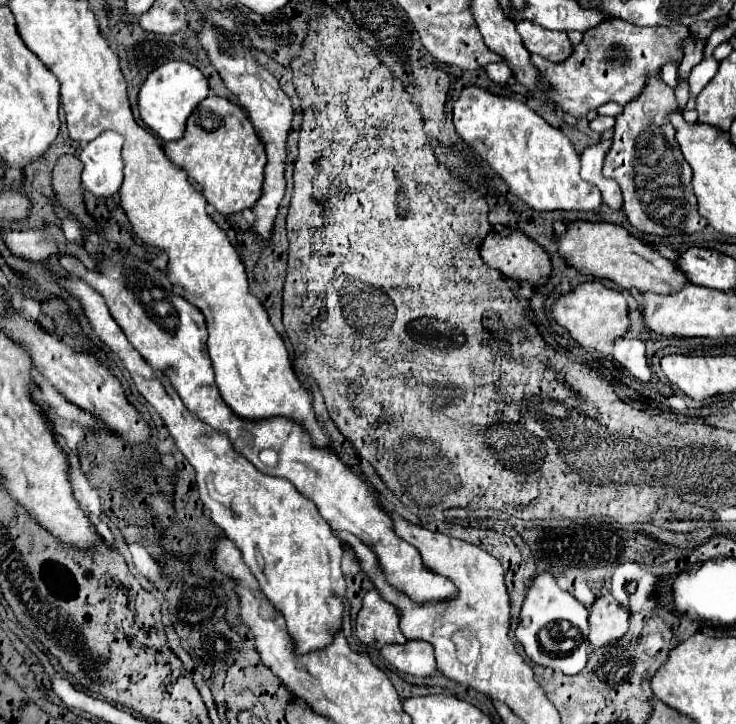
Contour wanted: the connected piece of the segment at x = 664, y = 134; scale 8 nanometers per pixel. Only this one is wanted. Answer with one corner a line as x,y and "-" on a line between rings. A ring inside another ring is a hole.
648,78
644,94
624,106
624,112
616,116
614,126
614,142
610,152
604,158
604,176
618,182
624,194
624,212
628,222
642,234
656,236
676,236
676,234
694,234
708,226
704,218
698,214
698,202
692,194
692,168
684,160
678,142
674,138
674,128
668,120
670,112
678,112
674,90
664,84
660,78

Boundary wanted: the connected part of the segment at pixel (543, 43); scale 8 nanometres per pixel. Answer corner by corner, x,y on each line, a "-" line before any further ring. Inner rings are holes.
528,20
518,22
516,30
530,54
538,54
550,62
564,62
572,54
572,44
566,32
544,30

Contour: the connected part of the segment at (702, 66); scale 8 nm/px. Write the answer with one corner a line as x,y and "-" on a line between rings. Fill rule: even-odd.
704,58
698,66
692,68
692,74
688,78
690,98
696,98
700,94
700,90
706,86
706,82
710,82
710,78
716,74
716,70
718,70
718,62
714,58

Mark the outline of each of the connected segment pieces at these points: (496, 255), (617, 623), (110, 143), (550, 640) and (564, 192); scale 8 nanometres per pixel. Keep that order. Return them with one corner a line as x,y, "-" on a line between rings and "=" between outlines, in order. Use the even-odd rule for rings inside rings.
514,230
510,236
500,236
498,232
490,232
486,236
486,240
482,242
484,246
480,246
480,254
482,254
482,260
500,270
504,276
512,278
512,280
518,280
518,282
530,282
532,286
544,286
552,274
552,262
550,262
550,256
548,252
534,240
530,240
526,234
=
610,594
598,596
590,606
590,634
592,648
606,646
622,638
628,630
628,610
616,604
=
102,132
94,138
80,154
84,164
82,186
98,198
114,196
124,180
122,168
124,162
120,158
122,138
116,132
=
538,572
526,582
526,598
520,610
520,622
516,628
516,640
522,644
526,656
540,666
552,670
560,668
564,674
578,674
586,664
588,640
582,638
588,634
588,610
578,602
570,592
562,590
556,584
556,578
550,572
=
468,86
462,90
458,102
454,104
454,128
462,142
472,148
482,160
486,160
490,168
508,184
510,192
526,202
532,210
596,210
602,204
600,190
580,178
580,156
576,154
570,140
560,130
550,126
544,118
540,118
534,110
530,110
524,102
494,96
488,90

